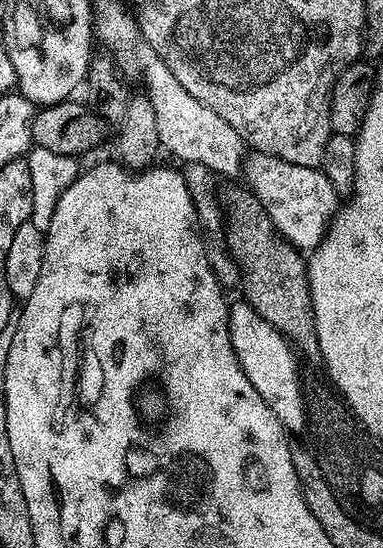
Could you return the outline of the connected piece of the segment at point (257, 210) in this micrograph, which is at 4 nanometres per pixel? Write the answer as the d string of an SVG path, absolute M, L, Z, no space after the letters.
M248 187L229 189L227 197L222 197L221 207L225 213L227 248L239 268L242 299L251 304L269 326L276 328L304 361L322 361L304 253L275 229L269 214Z

